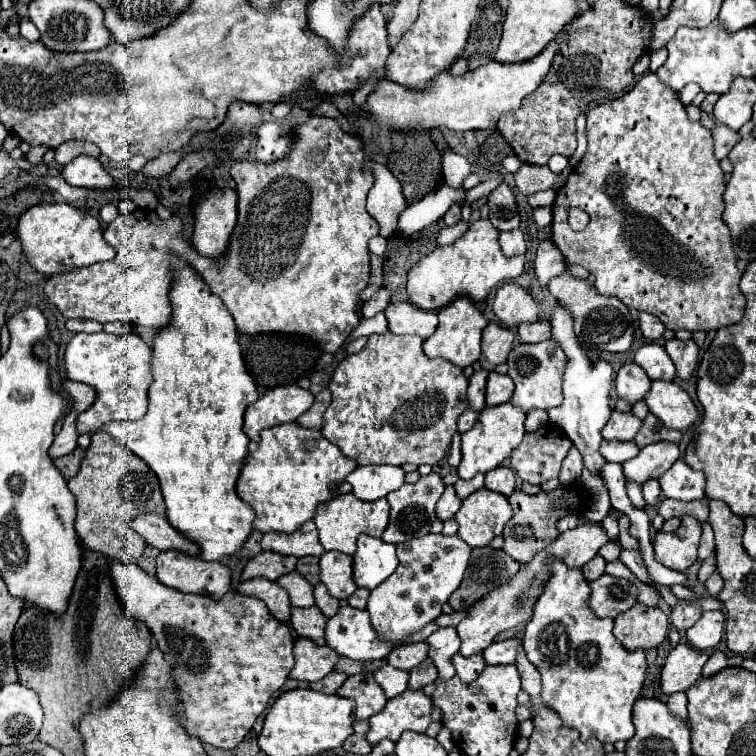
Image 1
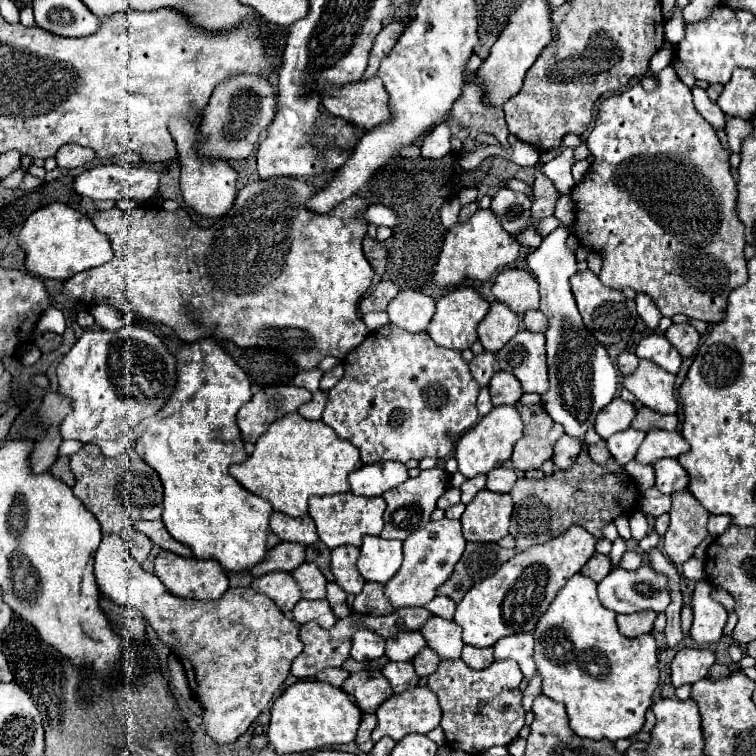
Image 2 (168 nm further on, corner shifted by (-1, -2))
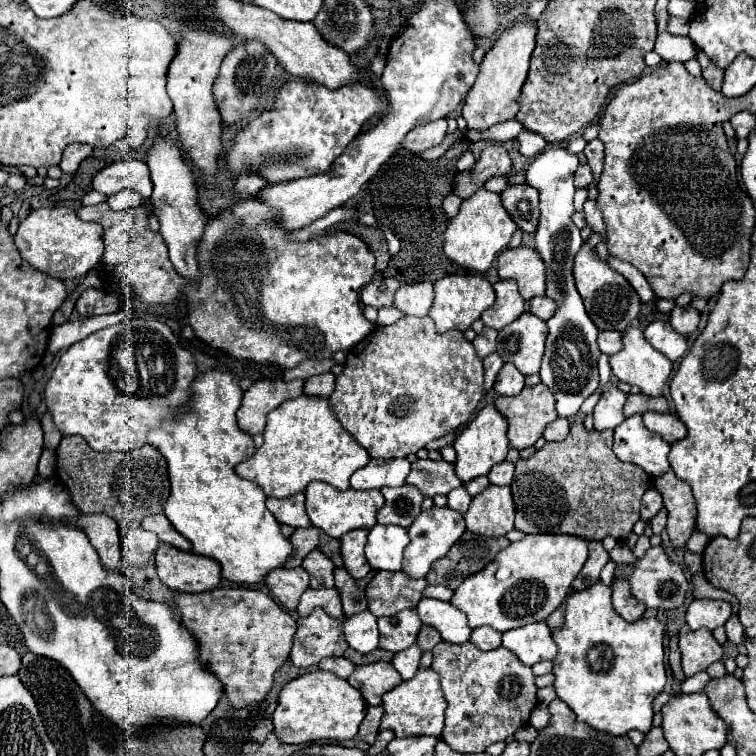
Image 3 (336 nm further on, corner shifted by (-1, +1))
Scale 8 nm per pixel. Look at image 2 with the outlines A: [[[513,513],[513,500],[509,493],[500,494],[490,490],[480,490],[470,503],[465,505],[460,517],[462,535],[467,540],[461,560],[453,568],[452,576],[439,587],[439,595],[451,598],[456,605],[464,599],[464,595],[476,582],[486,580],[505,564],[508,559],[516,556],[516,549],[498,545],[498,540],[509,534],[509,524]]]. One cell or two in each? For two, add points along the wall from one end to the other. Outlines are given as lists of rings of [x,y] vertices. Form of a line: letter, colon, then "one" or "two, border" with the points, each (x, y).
A: two, border (467, 543), (470, 541), (497, 543)

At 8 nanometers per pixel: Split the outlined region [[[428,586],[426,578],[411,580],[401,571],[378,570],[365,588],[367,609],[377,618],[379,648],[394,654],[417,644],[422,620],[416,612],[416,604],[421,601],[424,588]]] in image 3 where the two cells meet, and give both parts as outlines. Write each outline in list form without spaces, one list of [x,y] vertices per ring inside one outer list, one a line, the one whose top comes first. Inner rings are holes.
[[[378,570],[365,588],[367,609],[376,618],[392,616],[413,609],[421,601],[426,578],[411,580],[401,571]]]
[[[416,608],[404,609],[397,615],[377,618],[379,648],[396,654],[408,646],[417,644],[422,624]]]

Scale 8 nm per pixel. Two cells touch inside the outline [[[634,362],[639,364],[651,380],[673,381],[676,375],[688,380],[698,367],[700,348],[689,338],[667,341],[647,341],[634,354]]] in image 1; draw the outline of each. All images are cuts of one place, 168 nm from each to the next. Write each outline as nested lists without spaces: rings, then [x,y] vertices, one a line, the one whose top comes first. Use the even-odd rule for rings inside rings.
[[[674,337],[671,340],[663,341],[663,345],[666,354],[676,366],[677,375],[687,381],[695,374],[698,367],[700,348],[698,348],[692,338],[678,340]]]
[[[647,341],[634,355],[634,362],[645,370],[651,380],[673,381],[677,375],[676,366],[661,341]]]

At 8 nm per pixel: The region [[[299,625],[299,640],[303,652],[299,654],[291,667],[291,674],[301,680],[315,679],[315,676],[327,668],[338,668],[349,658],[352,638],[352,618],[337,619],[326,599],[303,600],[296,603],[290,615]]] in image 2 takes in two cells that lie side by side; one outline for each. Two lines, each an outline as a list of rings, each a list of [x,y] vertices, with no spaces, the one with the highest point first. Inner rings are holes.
[[[326,599],[303,600],[296,603],[290,615],[299,626],[314,621],[320,628],[330,630],[336,624],[337,618]]]
[[[352,618],[337,619],[330,630],[320,628],[314,621],[299,626],[299,640],[302,641],[303,652],[299,654],[291,667],[291,674],[301,680],[315,679],[315,676],[327,668],[338,668],[349,658],[352,638]]]

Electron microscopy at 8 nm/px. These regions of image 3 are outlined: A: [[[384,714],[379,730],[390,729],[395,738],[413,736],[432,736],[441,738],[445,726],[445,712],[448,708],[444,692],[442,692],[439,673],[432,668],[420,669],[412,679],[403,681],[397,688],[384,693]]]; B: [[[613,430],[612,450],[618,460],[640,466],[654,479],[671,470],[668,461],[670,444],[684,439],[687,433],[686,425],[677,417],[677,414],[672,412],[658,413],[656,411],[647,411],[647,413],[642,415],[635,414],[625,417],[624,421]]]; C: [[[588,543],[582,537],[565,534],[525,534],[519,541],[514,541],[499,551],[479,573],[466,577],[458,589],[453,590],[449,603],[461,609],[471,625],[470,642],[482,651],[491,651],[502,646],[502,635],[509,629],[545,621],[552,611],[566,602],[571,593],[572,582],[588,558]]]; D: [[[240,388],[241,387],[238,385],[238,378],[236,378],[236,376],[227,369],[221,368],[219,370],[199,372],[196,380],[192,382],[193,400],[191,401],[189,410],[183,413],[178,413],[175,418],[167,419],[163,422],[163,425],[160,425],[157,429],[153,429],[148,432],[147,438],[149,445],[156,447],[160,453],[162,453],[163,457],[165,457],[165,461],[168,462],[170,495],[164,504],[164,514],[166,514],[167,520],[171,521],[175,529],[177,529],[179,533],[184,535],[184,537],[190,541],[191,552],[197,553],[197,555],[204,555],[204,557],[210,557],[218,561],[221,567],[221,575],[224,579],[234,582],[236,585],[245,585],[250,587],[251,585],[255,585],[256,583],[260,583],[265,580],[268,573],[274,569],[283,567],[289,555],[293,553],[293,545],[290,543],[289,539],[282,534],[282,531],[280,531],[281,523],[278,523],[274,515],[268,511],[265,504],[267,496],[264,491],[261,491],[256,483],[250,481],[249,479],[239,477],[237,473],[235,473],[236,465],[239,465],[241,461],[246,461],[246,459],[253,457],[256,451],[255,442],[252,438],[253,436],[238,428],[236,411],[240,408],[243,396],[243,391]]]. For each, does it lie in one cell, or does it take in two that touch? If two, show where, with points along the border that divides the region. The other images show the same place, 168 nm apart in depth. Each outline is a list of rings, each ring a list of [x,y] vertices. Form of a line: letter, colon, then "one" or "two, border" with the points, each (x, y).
A: one
B: two, border (642, 415), (643, 424), (650, 431), (656, 432), (669, 444)
C: two, border (472, 630), (485, 624), (502, 634)
D: one

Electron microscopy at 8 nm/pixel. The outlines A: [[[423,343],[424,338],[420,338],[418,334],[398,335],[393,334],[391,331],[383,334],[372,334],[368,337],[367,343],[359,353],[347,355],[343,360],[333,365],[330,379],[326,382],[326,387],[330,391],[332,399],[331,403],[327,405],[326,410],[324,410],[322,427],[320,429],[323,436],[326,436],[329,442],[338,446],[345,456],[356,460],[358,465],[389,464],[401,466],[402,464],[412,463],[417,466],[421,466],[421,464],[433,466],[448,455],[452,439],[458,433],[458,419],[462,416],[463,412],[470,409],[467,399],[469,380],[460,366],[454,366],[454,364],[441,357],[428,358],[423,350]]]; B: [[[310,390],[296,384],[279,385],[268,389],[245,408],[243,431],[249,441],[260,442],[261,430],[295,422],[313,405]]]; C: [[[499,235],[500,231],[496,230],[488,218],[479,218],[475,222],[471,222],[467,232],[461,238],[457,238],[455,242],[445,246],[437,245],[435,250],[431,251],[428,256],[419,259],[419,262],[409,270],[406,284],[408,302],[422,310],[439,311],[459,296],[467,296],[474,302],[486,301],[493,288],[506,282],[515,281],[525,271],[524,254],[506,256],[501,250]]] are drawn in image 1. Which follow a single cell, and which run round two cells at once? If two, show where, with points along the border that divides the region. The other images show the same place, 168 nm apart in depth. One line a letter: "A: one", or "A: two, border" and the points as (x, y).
A: one
B: one
C: one

